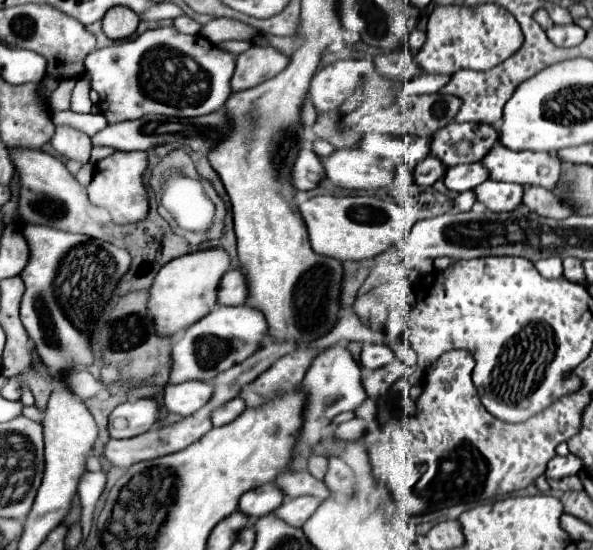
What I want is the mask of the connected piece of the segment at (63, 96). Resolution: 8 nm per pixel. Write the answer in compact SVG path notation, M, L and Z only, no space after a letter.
M63 78L63 80L61 80L59 88L57 88L57 90L51 94L51 98L49 98L52 111L69 110L71 90L73 90L75 82L77 82L77 78Z

